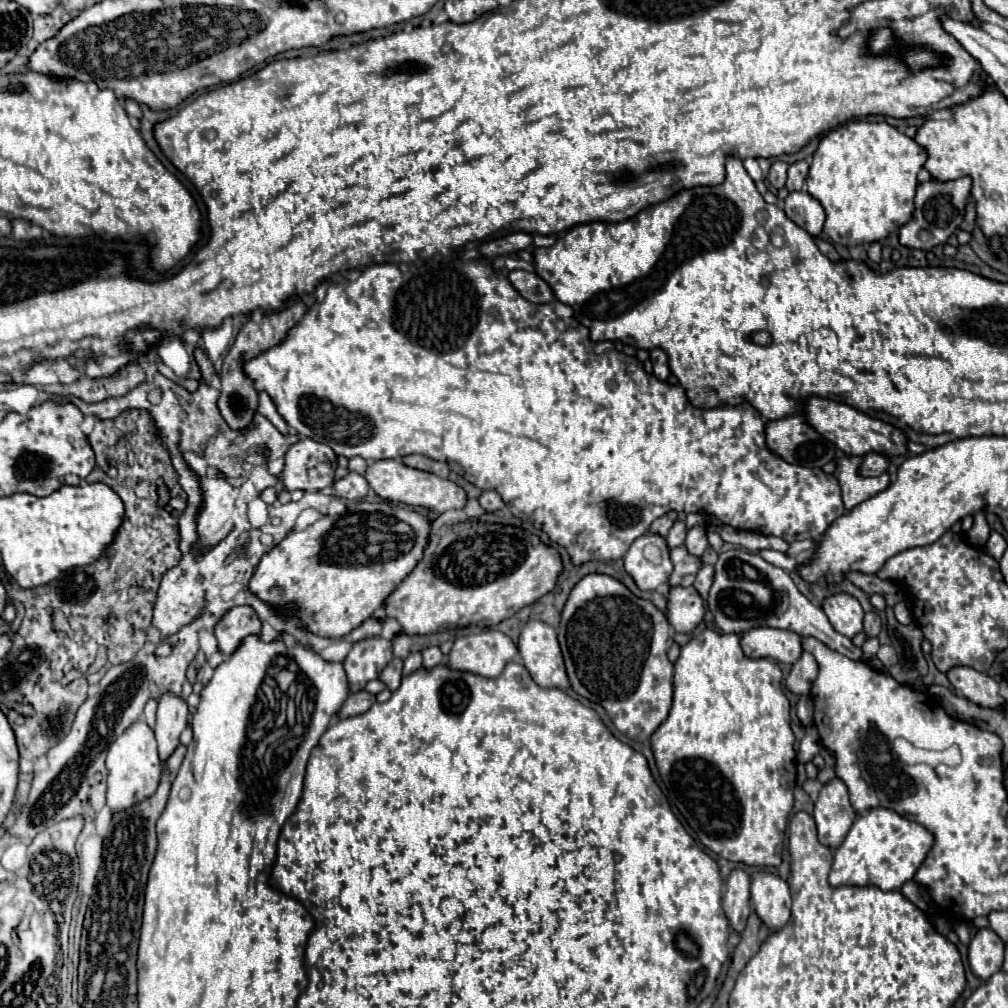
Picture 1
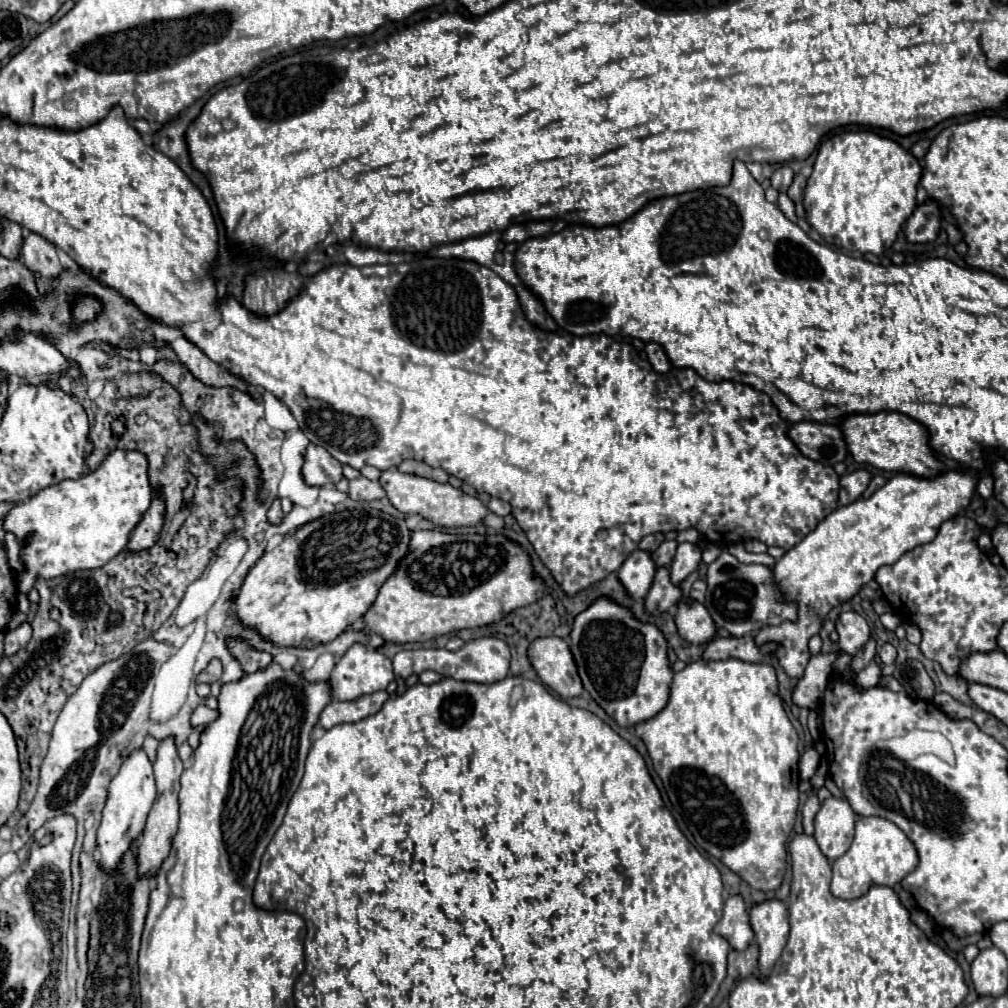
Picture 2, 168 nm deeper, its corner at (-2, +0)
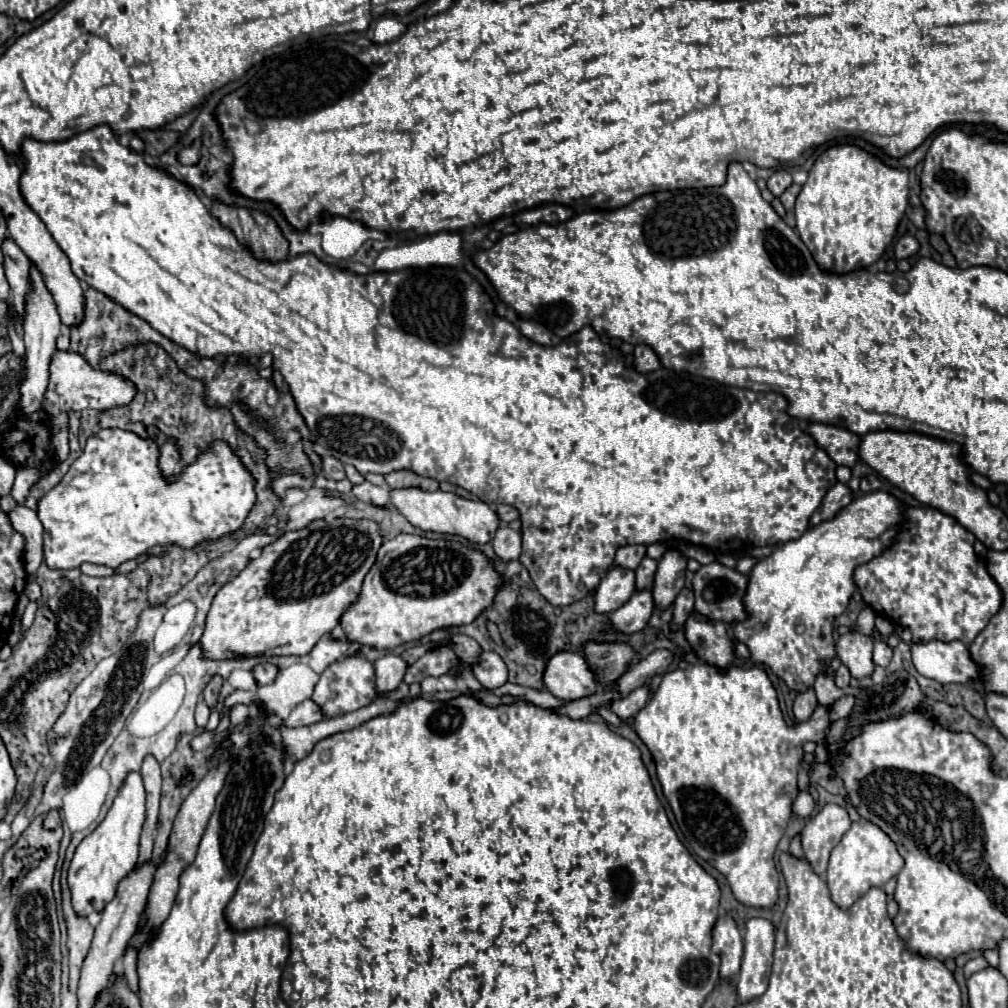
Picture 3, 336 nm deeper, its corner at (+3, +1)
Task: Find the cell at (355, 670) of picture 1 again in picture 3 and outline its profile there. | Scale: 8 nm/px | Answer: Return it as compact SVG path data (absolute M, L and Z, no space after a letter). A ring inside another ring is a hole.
M350 656L350 658L344 658L344 660L330 664L320 674L320 680L318 680L314 694L312 694L312 700L320 706L320 710L326 718L334 718L334 716L346 714L346 712L354 712L354 710L370 704L374 698L376 698L374 666L362 656Z

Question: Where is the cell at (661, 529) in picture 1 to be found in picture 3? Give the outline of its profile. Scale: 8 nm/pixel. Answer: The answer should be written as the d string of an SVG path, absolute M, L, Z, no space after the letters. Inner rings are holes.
M632 544L632 546L622 546L618 548L616 552L616 558L614 558L614 568L620 566L620 568L628 568L628 570L636 570L640 560L644 558L646 554L646 546L638 546L638 544Z

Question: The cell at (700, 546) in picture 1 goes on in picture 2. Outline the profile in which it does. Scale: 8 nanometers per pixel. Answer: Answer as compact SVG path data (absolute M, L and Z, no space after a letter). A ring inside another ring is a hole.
M681 543L677 547L675 559L671 563L671 581L675 585L683 583L683 579L693 573L697 569L697 565L701 563L701 549L693 543Z

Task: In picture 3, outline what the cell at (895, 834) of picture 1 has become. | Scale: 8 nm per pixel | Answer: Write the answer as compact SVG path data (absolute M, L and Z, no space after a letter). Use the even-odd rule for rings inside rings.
M868 820L854 822L852 828L842 836L840 844L834 846L830 852L830 862L828 862L828 890L832 900L842 908L848 910L860 896L864 896L872 886L884 886L892 876L902 870L902 856L898 854L894 842L878 830Z

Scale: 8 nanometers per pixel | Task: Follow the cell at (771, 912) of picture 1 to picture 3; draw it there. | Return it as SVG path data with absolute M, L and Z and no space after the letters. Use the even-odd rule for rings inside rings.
M764 918L746 922L742 968L736 980L738 1002L746 1004L760 998L768 988L774 952L774 926Z

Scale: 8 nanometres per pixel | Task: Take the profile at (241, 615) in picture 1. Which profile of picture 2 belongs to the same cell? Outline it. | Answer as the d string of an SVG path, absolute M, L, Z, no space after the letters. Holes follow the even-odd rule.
M229 637L229 639L227 639L227 647L229 647L231 655L239 661L239 665L241 665L245 671L263 669L263 667L267 667L267 663L271 661L271 653L265 653L265 651L255 649L255 647L253 647L249 641L245 641L245 639Z

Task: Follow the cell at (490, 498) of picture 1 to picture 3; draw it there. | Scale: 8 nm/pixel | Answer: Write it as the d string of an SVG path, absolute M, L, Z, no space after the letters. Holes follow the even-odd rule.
M502 504L502 506L498 506L498 516L500 516L500 520L504 522L504 524L510 524L512 520L518 520L520 518L520 514L518 514L518 510L514 508L514 506L508 506L508 504Z

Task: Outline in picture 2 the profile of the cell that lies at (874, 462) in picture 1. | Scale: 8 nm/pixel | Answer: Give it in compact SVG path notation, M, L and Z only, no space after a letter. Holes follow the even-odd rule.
M855 469L841 477L841 491L839 491L839 505L849 505L861 497L871 481L871 473L867 469Z

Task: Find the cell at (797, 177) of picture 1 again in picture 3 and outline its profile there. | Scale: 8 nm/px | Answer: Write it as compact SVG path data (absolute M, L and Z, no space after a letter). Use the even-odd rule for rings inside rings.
M792 184L790 188L786 188L786 192L780 196L780 202L786 210L792 210L794 208L794 202L796 202L796 196L800 192L800 186L798 184Z

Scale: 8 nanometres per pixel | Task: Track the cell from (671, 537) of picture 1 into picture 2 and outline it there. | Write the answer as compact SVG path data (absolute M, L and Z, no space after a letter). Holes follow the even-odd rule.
M675 539L663 541L663 543L657 547L657 551L653 553L653 559L655 559L657 567L669 565L669 563L673 561L673 557L675 557L675 551L677 551L677 541L675 541Z

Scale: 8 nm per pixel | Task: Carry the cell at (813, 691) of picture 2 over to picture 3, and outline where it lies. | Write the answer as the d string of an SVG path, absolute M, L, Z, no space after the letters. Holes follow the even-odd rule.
M812 688L798 694L798 698L794 702L794 718L796 718L796 722L806 722L812 716L812 712L816 710L816 706L818 706L818 700L816 700Z

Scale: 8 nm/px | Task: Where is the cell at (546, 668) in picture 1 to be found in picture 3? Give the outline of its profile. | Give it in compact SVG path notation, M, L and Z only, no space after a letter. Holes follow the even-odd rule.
M562 652L550 658L544 674L546 688L560 700L578 700L592 696L598 690L598 682L584 656L576 652Z

